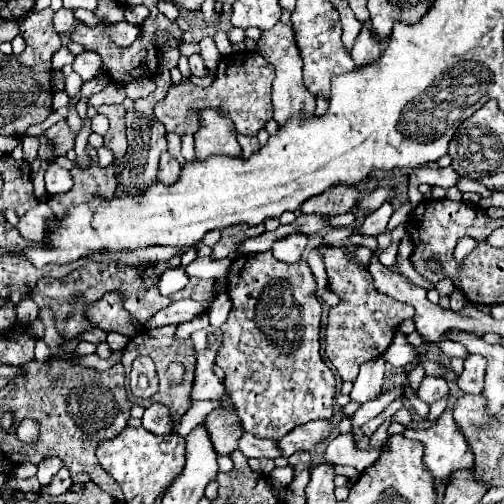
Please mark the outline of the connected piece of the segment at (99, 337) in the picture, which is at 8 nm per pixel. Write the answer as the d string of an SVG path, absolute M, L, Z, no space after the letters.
M90 328L90 330L82 332L78 336L78 340L86 340L86 342L92 342L92 344L102 344L106 340L106 332L100 330L100 328Z

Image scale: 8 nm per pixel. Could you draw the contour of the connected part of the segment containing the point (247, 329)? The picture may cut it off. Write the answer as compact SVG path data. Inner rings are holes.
M272 252L248 254L232 262L228 274L228 294L232 298L232 312L222 324L224 340L216 354L216 364L226 372L224 386L230 392L228 404L234 406L246 432L256 438L280 440L292 428L310 420L329 419L334 416L336 378L334 372L320 358L320 318L322 304L316 300L316 282L306 260L284 264Z

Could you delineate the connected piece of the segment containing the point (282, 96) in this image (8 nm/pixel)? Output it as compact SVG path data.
M278 22L268 32L262 32L262 38L256 42L256 52L260 56L264 56L276 68L276 78L272 82L274 120L278 124L284 124L292 114L314 112L316 96L312 92L308 92L308 88L304 88L304 82L302 82L302 60L300 60L300 50L296 48L296 38L294 38L292 26Z

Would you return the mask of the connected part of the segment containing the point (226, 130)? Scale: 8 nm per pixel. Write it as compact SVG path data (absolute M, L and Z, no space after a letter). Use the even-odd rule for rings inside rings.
M200 110L200 128L194 134L196 158L204 160L214 154L240 156L242 148L236 140L234 122L220 110Z

